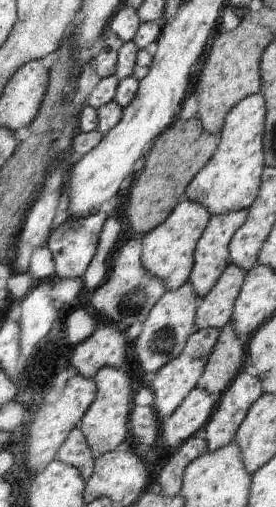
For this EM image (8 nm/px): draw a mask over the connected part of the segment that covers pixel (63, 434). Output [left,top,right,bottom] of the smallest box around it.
[24,374,97,471]

